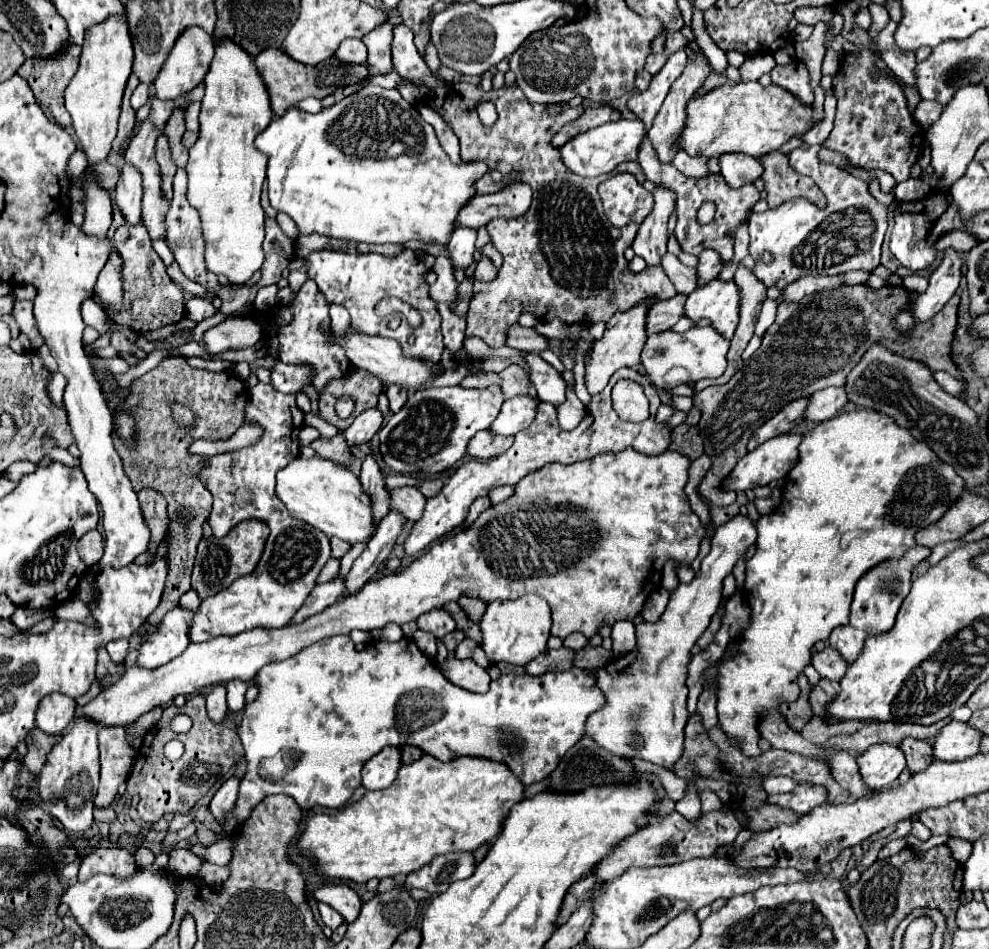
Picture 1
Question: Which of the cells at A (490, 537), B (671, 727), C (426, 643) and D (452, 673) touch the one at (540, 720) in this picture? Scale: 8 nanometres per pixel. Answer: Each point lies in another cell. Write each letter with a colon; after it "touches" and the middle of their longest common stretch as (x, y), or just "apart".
A: touches (298, 652)
B: touches (601, 707)
C: touches (416, 644)
D: touches (457, 685)

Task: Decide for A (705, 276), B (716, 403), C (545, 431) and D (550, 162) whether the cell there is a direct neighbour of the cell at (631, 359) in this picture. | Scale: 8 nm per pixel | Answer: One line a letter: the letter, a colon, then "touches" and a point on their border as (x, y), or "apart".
A: apart
B: apart
C: touches (612, 375)
D: touches (630, 308)

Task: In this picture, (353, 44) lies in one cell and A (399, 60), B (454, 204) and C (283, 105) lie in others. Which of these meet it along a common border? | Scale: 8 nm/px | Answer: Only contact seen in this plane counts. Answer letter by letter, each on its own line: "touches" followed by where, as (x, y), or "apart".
A: apart
B: apart
C: touches (347, 61)

